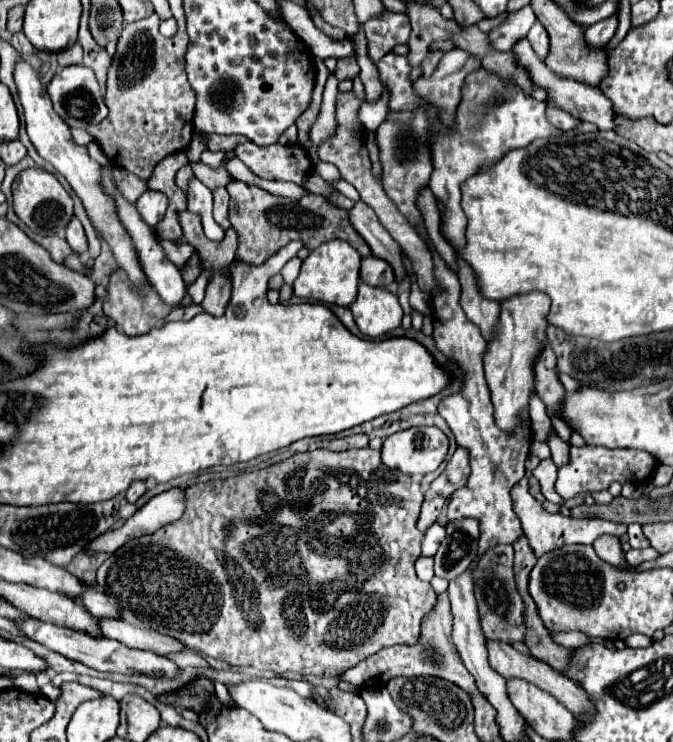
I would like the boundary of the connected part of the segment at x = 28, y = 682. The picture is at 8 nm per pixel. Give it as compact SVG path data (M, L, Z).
M23 673L23 675L17 675L13 683L15 683L15 687L19 687L19 689L31 693L31 695L39 693L39 685L37 685L37 681L35 681L35 675L25 675L25 673Z

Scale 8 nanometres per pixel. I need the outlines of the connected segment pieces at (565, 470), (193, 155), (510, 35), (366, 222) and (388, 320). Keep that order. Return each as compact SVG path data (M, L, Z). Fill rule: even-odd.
M571 445L571 463L561 467L557 476L557 493L563 499L571 499L581 491L601 491L607 489L611 481L629 483L637 481L643 483L651 475L651 471L657 467L657 461L647 451L637 449L607 449L607 447L573 447Z
M193 135L193 139L191 139L191 143L187 145L187 157L189 157L189 161L197 161L199 157L201 157L201 153L203 151L207 151L207 141L205 141L205 137L203 135Z
M527 5L515 13L511 13L505 19L505 23L501 23L497 29L493 29L489 33L489 39L491 39L495 49L511 51L513 45L527 35L527 31L533 27L535 21L537 21L537 17L535 17L533 9Z
M357 201L355 207L349 211L349 217L351 217L351 225L355 227L355 231L371 247L371 253L375 257L385 259L395 269L395 279L399 281L405 275L405 267L401 263L401 249L391 239L391 235L383 229L383 225L379 223L379 217L375 215L375 211L367 203Z
M367 283L359 285L357 301L349 309L353 311L359 331L367 337L381 337L393 331L401 325L403 317L397 295Z

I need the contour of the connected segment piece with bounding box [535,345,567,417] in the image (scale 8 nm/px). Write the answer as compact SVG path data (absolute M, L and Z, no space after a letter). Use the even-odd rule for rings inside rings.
M547 345L545 351L541 353L539 363L535 365L535 379L537 379L537 395L539 399L545 403L545 407L549 407L557 417L559 415L559 399L563 399L563 395L567 393L565 387L561 385L557 373L553 371L557 365L557 357L553 353L553 349Z

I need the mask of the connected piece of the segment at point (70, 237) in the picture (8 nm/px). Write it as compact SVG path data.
M77 217L71 219L69 227L65 229L65 239L69 241L69 245L79 253L83 255L87 251L87 237L85 237L85 231L83 231L83 225Z

